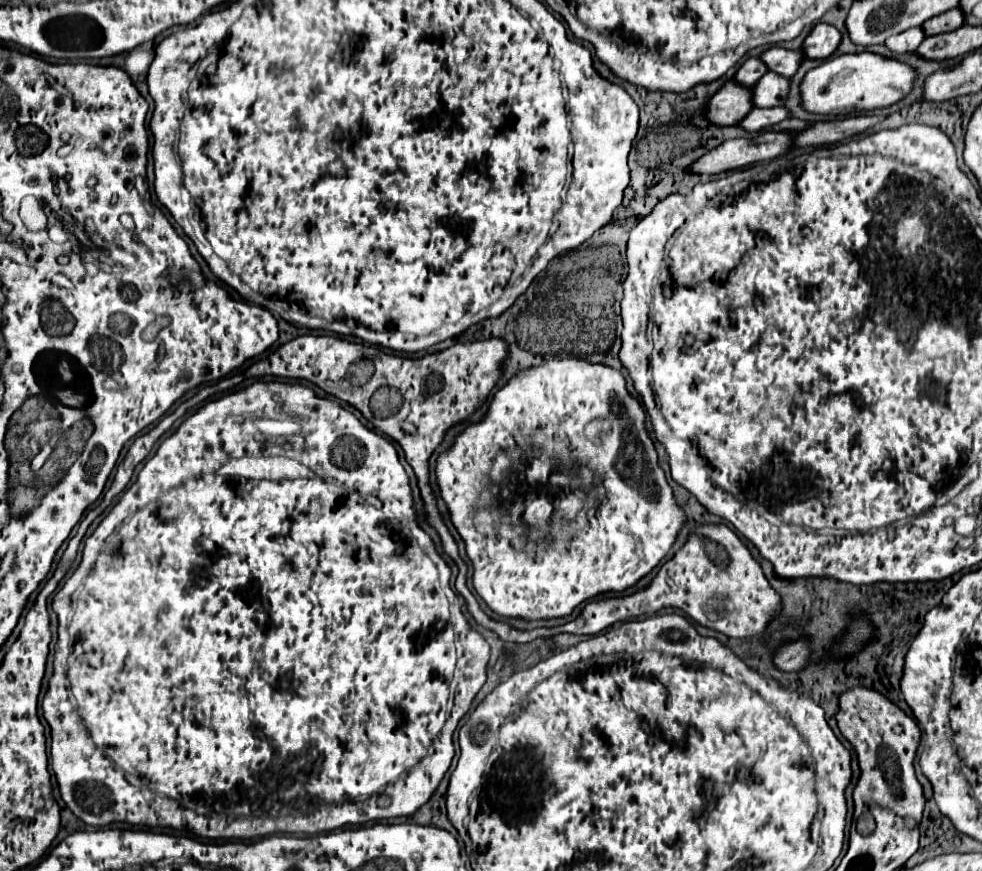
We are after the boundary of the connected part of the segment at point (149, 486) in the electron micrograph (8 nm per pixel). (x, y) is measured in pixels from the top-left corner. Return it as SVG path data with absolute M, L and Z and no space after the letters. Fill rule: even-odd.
M256 381L256 383L252 383L250 387L246 387L242 391L236 391L236 393L230 393L230 395L218 399L218 401L206 403L198 413L190 415L176 429L174 435L170 435L166 441L162 441L156 455L146 461L146 465L140 469L134 485L112 507L112 511L104 517L104 521L92 533L92 537L88 537L80 567L74 571L74 575L66 581L66 585L59 589L53 597L51 606L59 621L58 640L56 643L56 657L54 657L54 677L50 681L50 687L48 687L48 693L44 697L42 707L44 707L44 719L48 721L48 725L52 729L50 757L52 757L52 769L56 773L56 779L58 779L58 785L60 785L60 795L62 795L64 803L68 805L68 809L78 819L82 819L84 823L94 825L94 827L104 827L104 825L112 825L112 823L130 823L130 825L144 825L144 827L172 827L172 829L190 831L196 837L206 837L206 839L256 839L256 837L266 837L277 833L314 836L321 834L322 831L334 831L334 829L344 827L344 825L364 825L364 823L376 821L376 819L412 815L416 809L420 809L432 797L432 793L436 791L436 787L442 781L444 773L448 771L450 761L454 757L454 745L452 745L454 729L458 727L460 717L464 717L464 713L470 709L476 693L482 689L482 685L486 681L486 665L488 665L488 659L490 659L490 645L484 641L484 637L478 631L474 631L470 627L470 623L466 621L466 617L460 611L458 595L452 591L450 586L450 576L451 569L444 555L434 549L430 537L416 523L414 501L412 501L408 475L406 475L404 467L398 461L398 453L396 453L394 445L384 435L378 435L378 433L370 431L350 411L342 409L336 401L320 399L320 397L316 397L316 393L310 387L300 385L300 383L278 383L278 381L264 383L264 381ZM258 419L276 419L276 421L290 419L290 421L298 423L298 431L294 435L304 439L300 445L294 445L294 443L286 445L286 451L284 451L284 447L276 447L276 445L272 445L272 447L274 447L274 453L284 453L284 455L294 457L300 463L304 463L310 471L316 473L314 479L294 479L294 481L244 481L244 479L236 479L236 481L230 481L230 479L226 479L222 475L216 475L216 471L228 459L254 455L254 453L260 453L260 455L268 453L268 447L256 447L256 445L264 445L264 443L258 443L258 439L254 437L254 421L258 421ZM418 541L420 541L420 545L426 545L428 555L424 553L424 549L420 549ZM452 637L455 637L458 663L456 663L456 653L452 653ZM292 741L302 741L302 743L296 743L294 749L290 751ZM402 773L404 773L404 787L394 787L396 779ZM384 793L392 797L392 803L388 807L378 807L378 797L384 795Z

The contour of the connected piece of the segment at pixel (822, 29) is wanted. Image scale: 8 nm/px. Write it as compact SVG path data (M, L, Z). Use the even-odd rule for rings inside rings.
M818 23L812 27L810 35L804 39L802 51L804 51L806 59L828 59L836 51L840 37L842 35L836 27Z

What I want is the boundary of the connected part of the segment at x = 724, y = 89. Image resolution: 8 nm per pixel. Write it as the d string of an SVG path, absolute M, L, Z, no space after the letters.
M726 81L710 97L704 109L704 117L718 127L738 125L752 111L752 107L752 91L738 85L736 81Z

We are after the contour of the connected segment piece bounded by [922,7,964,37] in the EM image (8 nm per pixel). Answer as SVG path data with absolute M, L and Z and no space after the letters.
M956 7L956 9L950 9L948 13L942 13L942 15L936 15L932 19L928 19L922 29L924 29L924 35L930 37L930 35L940 35L940 33L948 33L948 31L954 31L958 27L964 25L964 15L962 11Z

